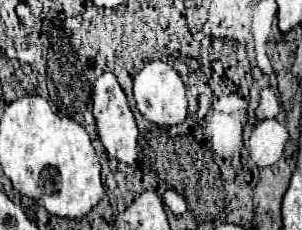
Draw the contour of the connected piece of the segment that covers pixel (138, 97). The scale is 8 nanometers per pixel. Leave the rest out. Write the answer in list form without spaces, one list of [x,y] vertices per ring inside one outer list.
[[[160,60],[148,62],[134,76],[134,100],[136,100],[138,112],[146,120],[150,120],[158,126],[174,126],[174,124],[180,124],[186,118],[186,108],[188,108],[186,88],[184,88],[178,72],[166,62],[160,62]]]

